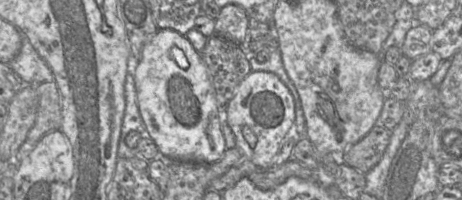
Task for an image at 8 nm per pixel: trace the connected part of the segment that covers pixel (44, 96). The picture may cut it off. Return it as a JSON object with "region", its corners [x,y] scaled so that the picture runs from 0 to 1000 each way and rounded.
{"region":[[[119,405],[87,415],[78,430],[78,450],[84,485],[78,600],[37,760],[37,805],[52,800],[93,680],[110,655],[130,650],[132,635],[130,465]]]}

